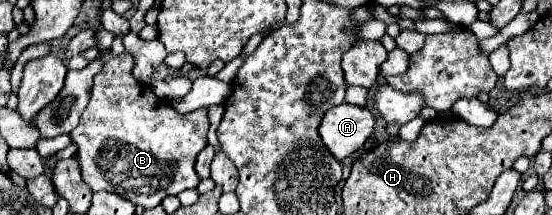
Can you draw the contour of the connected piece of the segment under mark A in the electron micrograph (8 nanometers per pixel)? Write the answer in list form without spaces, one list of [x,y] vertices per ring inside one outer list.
[[[342,103],[324,113],[318,135],[326,149],[338,159],[346,159],[364,145],[374,127],[374,117],[366,107]]]

